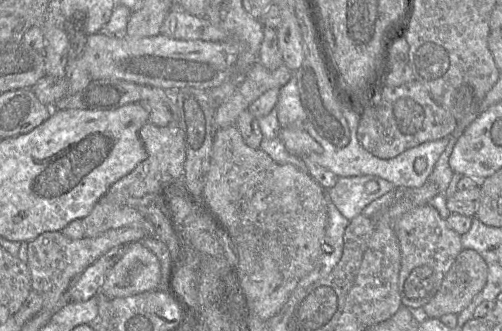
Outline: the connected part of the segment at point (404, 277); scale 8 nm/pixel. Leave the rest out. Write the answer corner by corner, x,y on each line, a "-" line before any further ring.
428,203
403,214
395,223
394,231
401,252
398,276
401,303
410,309
423,309
437,293
445,274
462,251
461,235
451,229
446,219

